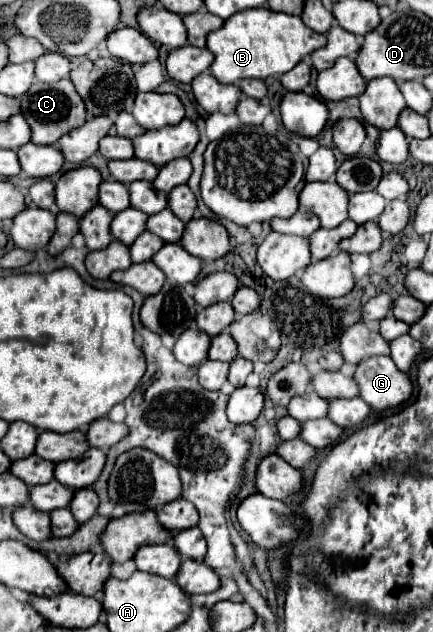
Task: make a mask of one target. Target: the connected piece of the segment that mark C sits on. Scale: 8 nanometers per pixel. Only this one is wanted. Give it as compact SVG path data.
M64 78L54 84L34 82L24 96L20 96L22 116L26 118L28 126L32 128L32 142L34 144L54 144L64 132L80 126L86 120L86 108L80 100L78 92L74 90L74 84Z

